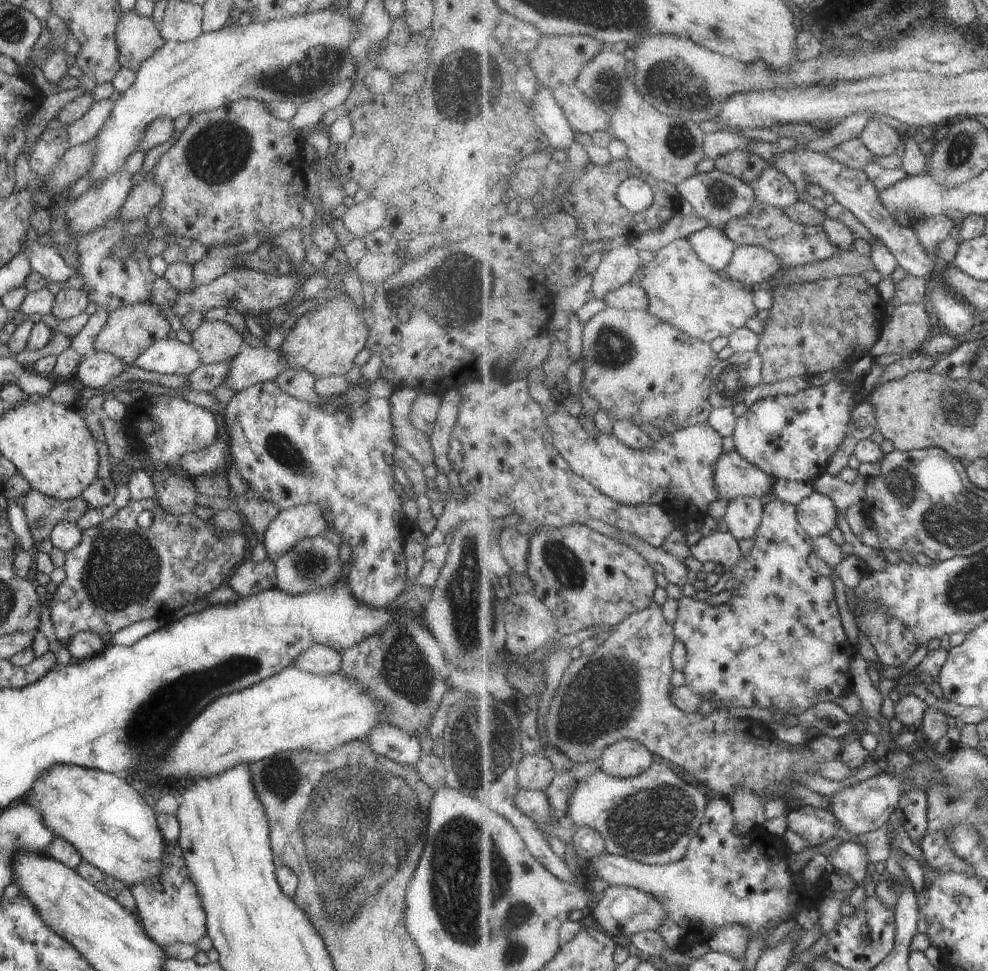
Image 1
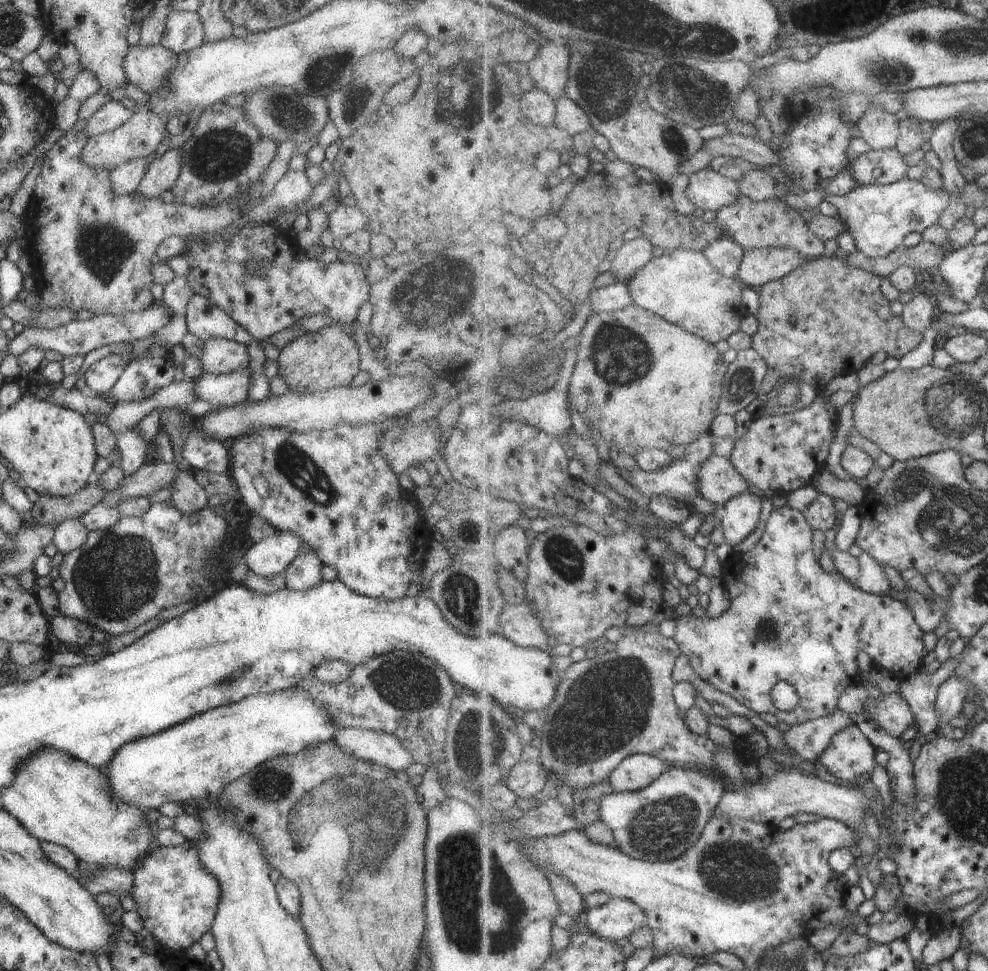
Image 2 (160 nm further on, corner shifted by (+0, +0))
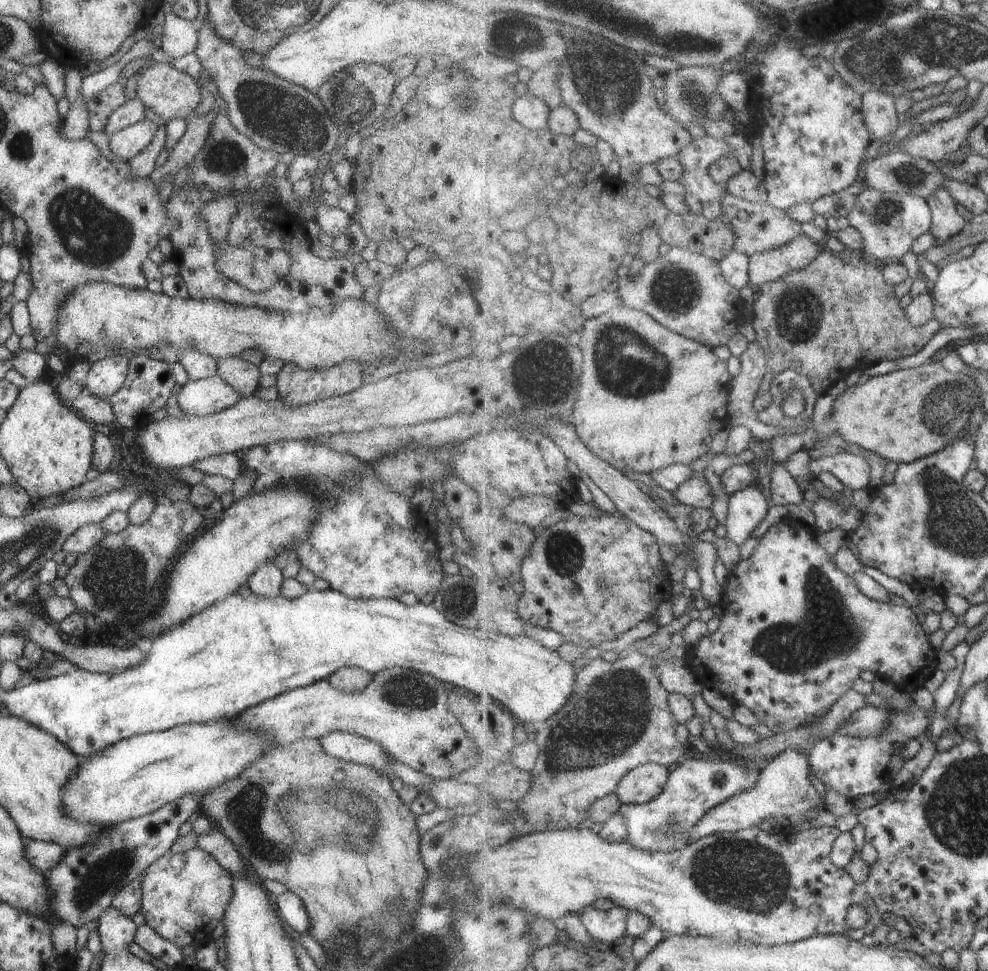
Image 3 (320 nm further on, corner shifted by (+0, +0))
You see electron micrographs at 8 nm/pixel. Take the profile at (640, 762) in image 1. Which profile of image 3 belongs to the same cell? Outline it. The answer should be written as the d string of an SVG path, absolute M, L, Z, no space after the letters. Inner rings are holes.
M647 762L623 776L616 794L627 805L647 804L665 790L670 772L671 768Z

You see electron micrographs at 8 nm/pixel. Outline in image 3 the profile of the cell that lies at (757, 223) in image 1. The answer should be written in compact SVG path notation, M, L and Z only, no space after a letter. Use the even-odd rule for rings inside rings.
M727 195L721 201L721 208L724 213L721 214L721 219L733 228L735 234L734 249L749 257L783 247L803 234L800 222L793 220L785 210L774 208L768 203L753 203L734 195Z

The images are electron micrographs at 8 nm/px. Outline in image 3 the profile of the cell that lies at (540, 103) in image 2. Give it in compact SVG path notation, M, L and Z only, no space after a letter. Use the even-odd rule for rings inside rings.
M522 89L513 106L515 119L526 128L541 131L549 128L552 109L537 96Z

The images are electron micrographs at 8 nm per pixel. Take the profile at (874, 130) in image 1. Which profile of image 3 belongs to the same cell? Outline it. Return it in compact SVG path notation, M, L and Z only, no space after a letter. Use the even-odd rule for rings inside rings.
M867 92L862 96L862 112L871 136L878 144L879 139L894 134L899 126L897 100L881 92Z

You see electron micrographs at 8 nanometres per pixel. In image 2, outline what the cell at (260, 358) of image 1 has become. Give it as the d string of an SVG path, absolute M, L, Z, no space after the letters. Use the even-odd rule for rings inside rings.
M248 369L226 374L202 372L196 380L196 396L211 406L231 407L243 403L249 392L250 373Z

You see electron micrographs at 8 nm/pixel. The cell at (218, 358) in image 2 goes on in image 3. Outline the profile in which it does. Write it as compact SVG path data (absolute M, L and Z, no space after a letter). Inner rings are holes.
M238 356L215 360L217 376L238 392L239 399L255 395L261 377L257 365L243 362Z

